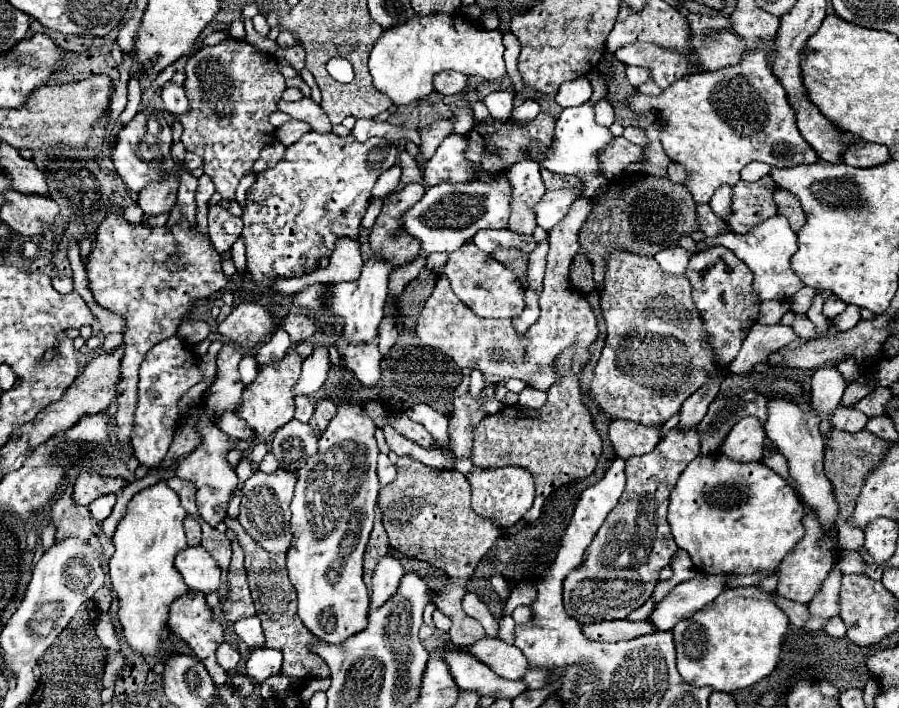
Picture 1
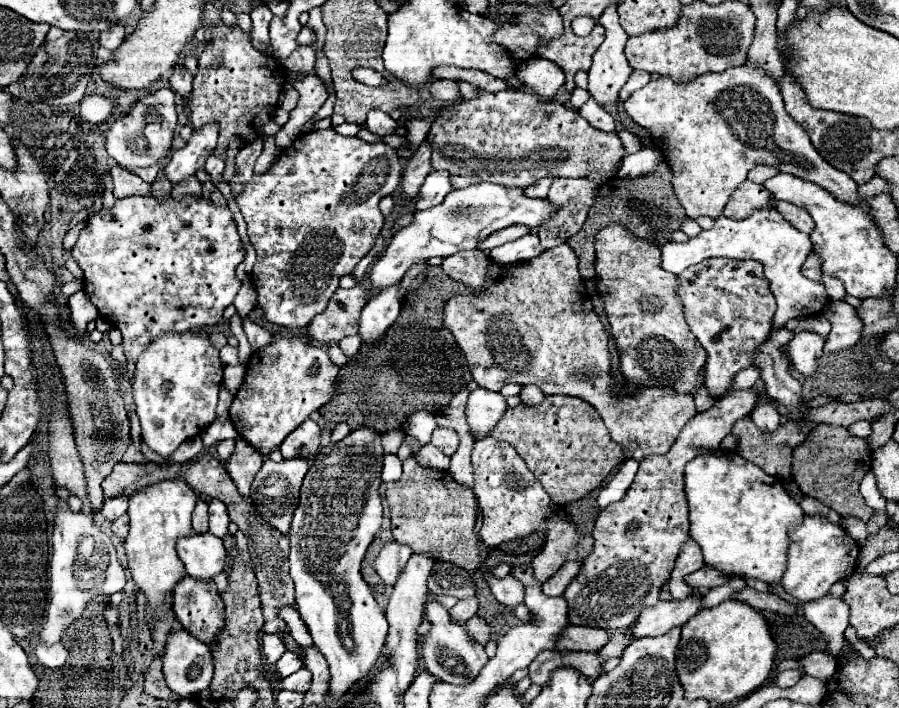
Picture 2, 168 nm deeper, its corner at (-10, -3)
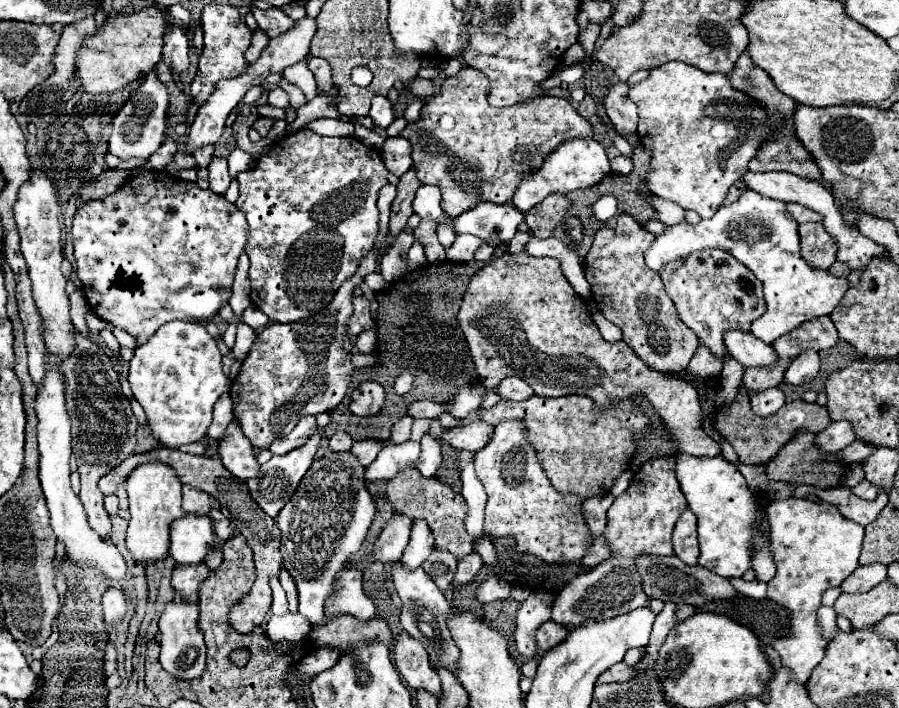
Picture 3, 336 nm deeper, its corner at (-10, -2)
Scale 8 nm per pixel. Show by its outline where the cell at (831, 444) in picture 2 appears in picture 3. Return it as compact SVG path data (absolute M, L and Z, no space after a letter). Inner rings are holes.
M800 433L794 435L764 467L768 479L772 481L790 481L790 483L802 483L802 485L814 485L820 489L828 489L838 485L840 481L840 463L836 461L824 461L818 463L824 457L824 453L814 445L814 433Z

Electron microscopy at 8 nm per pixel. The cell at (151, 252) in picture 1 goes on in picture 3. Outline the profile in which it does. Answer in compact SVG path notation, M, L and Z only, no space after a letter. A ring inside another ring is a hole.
M142 171L104 199L86 201L72 221L76 275L94 315L132 333L138 345L146 343L160 325L184 319L206 321L228 303L236 263L246 247L246 219L242 211L210 189L182 181L168 171Z

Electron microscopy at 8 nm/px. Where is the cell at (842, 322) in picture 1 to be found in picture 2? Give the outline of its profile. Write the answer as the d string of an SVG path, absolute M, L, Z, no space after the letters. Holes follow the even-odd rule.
M828 302L824 306L822 316L834 326L832 332L826 338L824 344L824 354L832 354L844 348L850 348L850 344L856 344L862 336L862 320L856 312L846 302Z

